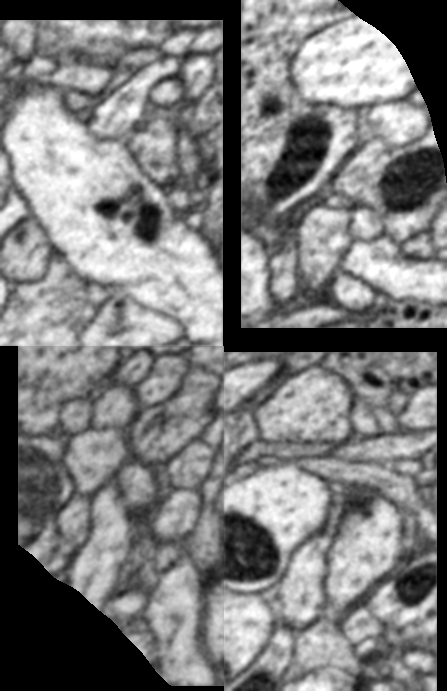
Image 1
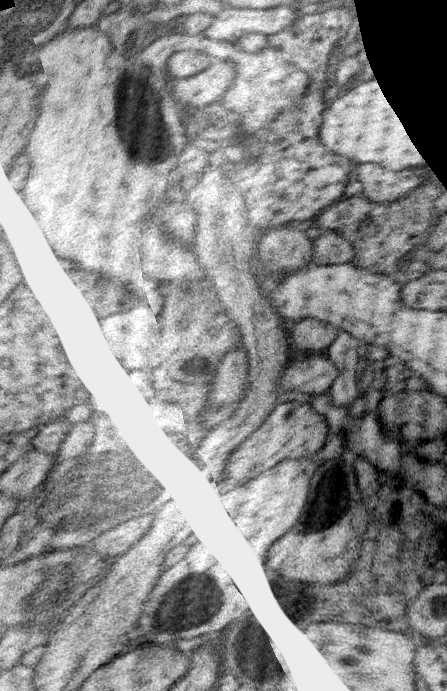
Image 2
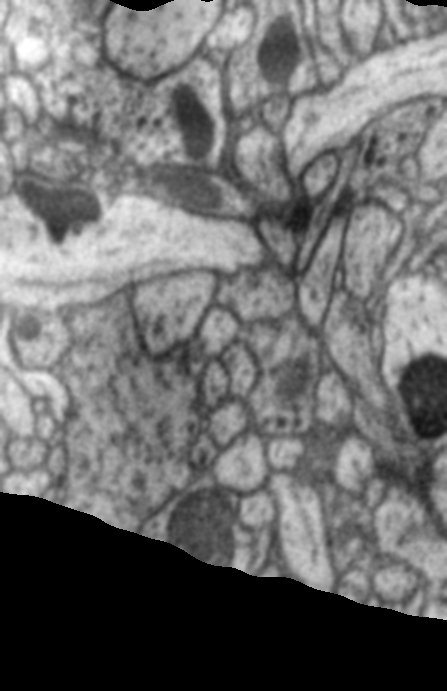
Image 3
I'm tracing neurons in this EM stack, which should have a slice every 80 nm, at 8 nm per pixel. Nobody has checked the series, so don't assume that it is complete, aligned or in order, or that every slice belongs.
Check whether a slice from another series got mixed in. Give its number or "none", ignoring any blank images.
none

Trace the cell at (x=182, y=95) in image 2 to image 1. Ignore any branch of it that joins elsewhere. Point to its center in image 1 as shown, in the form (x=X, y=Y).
(x=197, y=77)

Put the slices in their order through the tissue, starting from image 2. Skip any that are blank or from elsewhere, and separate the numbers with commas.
2, 3, 1

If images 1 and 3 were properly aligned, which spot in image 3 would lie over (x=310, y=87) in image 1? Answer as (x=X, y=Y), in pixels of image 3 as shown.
(x=143, y=67)

